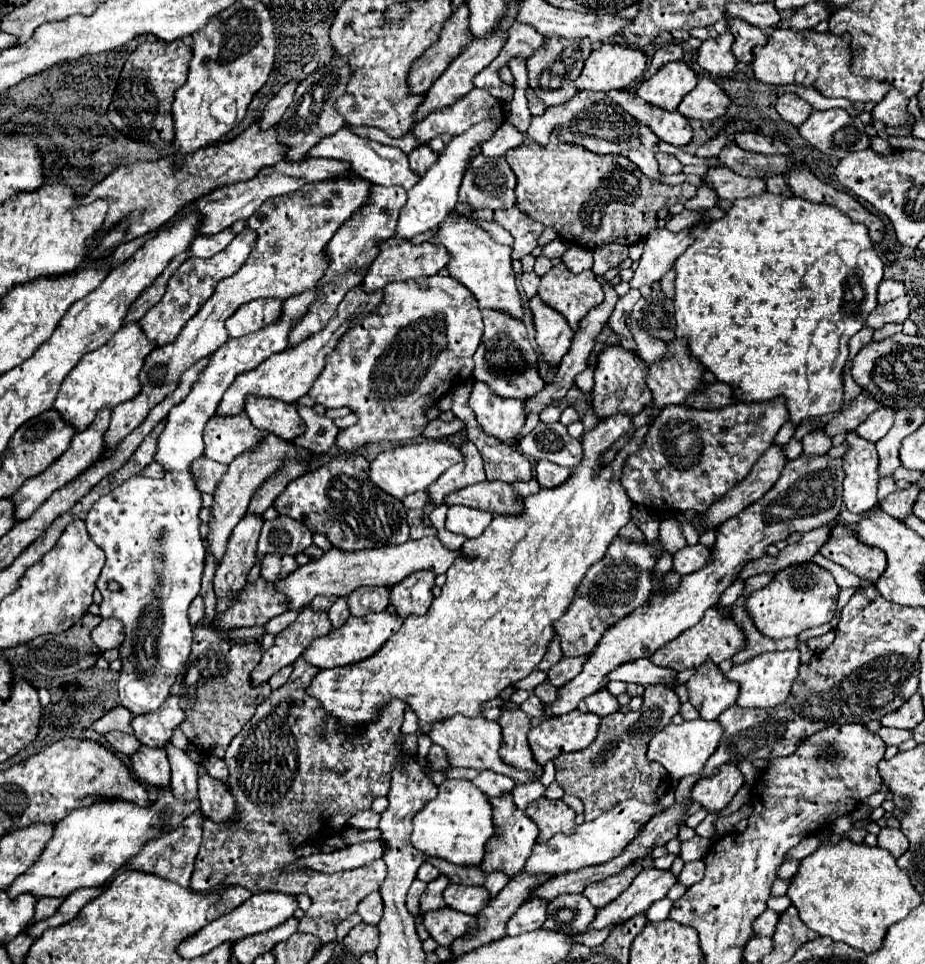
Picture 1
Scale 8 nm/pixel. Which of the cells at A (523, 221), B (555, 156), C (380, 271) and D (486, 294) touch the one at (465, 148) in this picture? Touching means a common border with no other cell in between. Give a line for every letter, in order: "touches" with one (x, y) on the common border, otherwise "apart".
A: apart
B: apart
C: touches (401, 238)
D: touches (445, 217)

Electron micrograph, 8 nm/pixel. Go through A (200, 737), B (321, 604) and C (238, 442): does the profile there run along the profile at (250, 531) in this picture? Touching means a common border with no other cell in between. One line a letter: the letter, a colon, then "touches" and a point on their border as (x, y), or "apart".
A: touches (213, 588)
B: apart
C: apart

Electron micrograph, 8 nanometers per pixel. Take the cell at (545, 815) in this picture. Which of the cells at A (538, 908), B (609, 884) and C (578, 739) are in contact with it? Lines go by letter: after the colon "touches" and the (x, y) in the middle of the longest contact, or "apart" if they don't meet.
A: apart
B: apart
C: apart

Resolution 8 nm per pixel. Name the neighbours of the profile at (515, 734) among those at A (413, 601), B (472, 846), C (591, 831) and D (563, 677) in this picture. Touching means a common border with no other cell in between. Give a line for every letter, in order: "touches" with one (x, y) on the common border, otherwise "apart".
A: apart
B: apart
C: apart
D: apart

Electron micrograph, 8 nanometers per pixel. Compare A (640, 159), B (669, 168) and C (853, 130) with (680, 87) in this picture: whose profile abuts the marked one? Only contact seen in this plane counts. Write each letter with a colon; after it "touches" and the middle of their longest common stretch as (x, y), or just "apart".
A: apart
B: apart
C: apart

